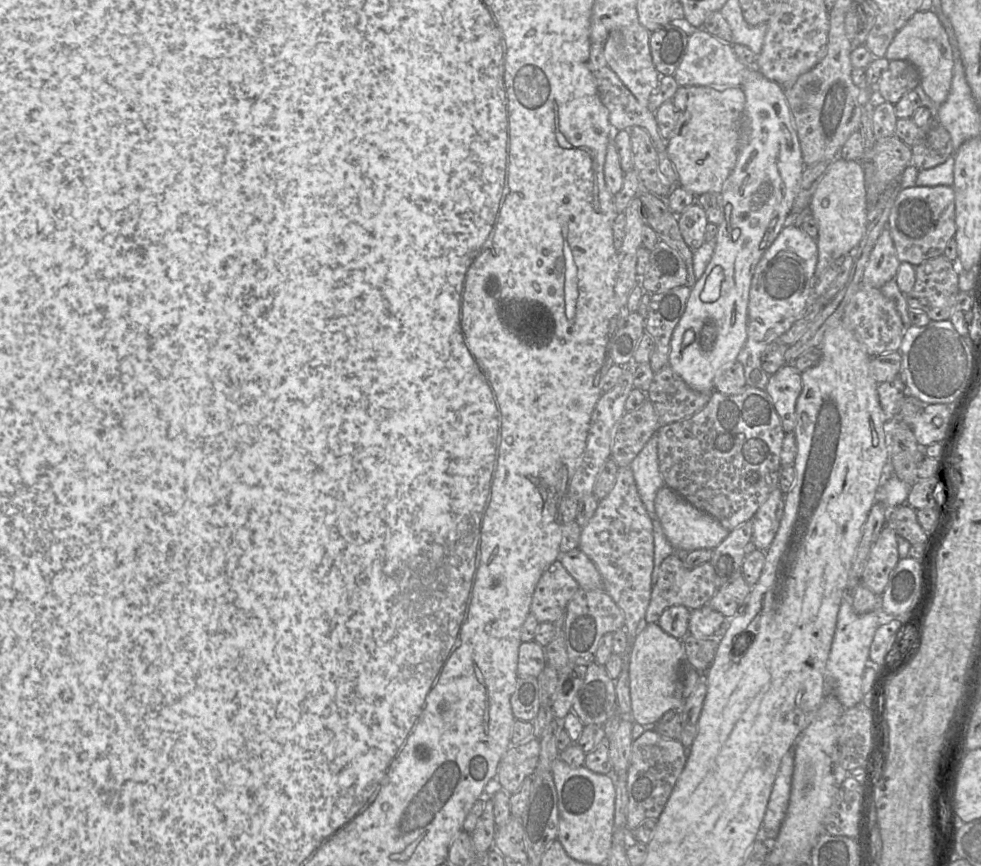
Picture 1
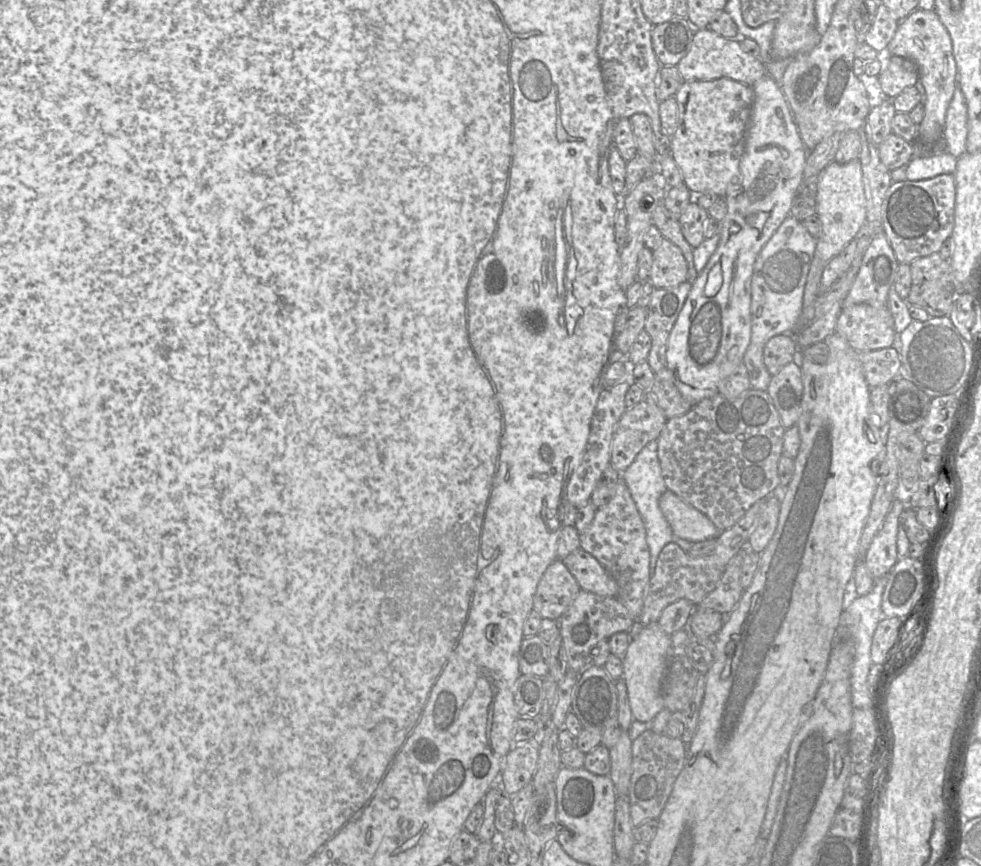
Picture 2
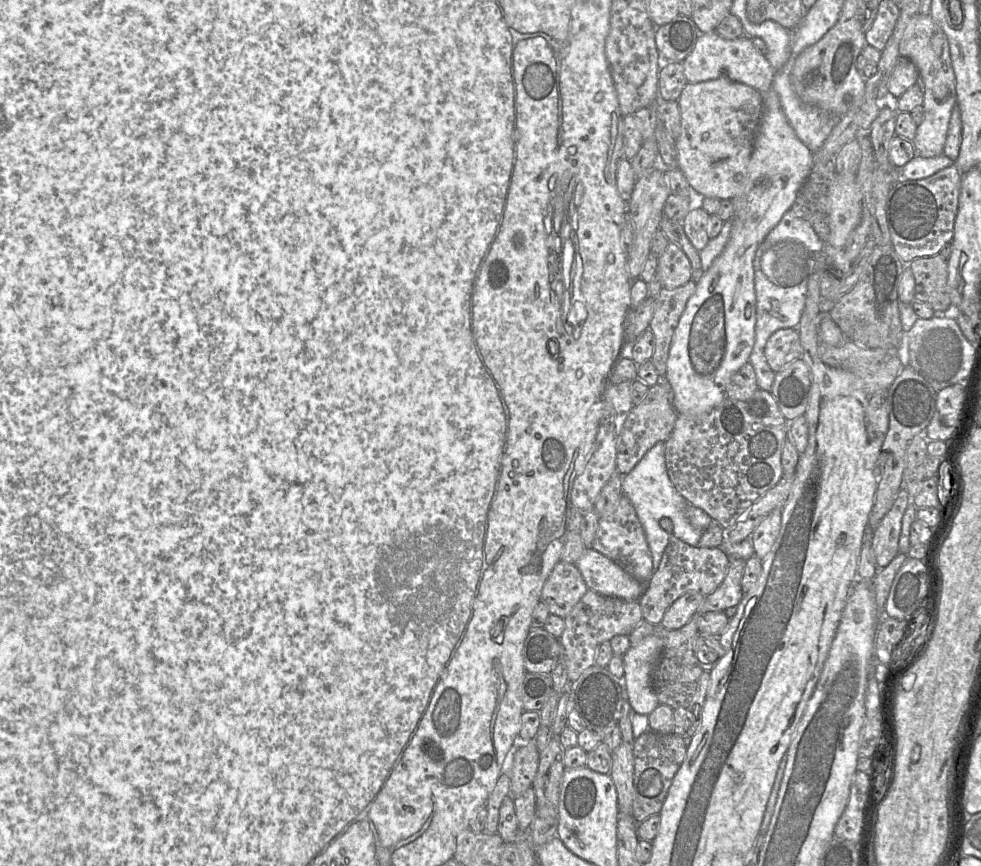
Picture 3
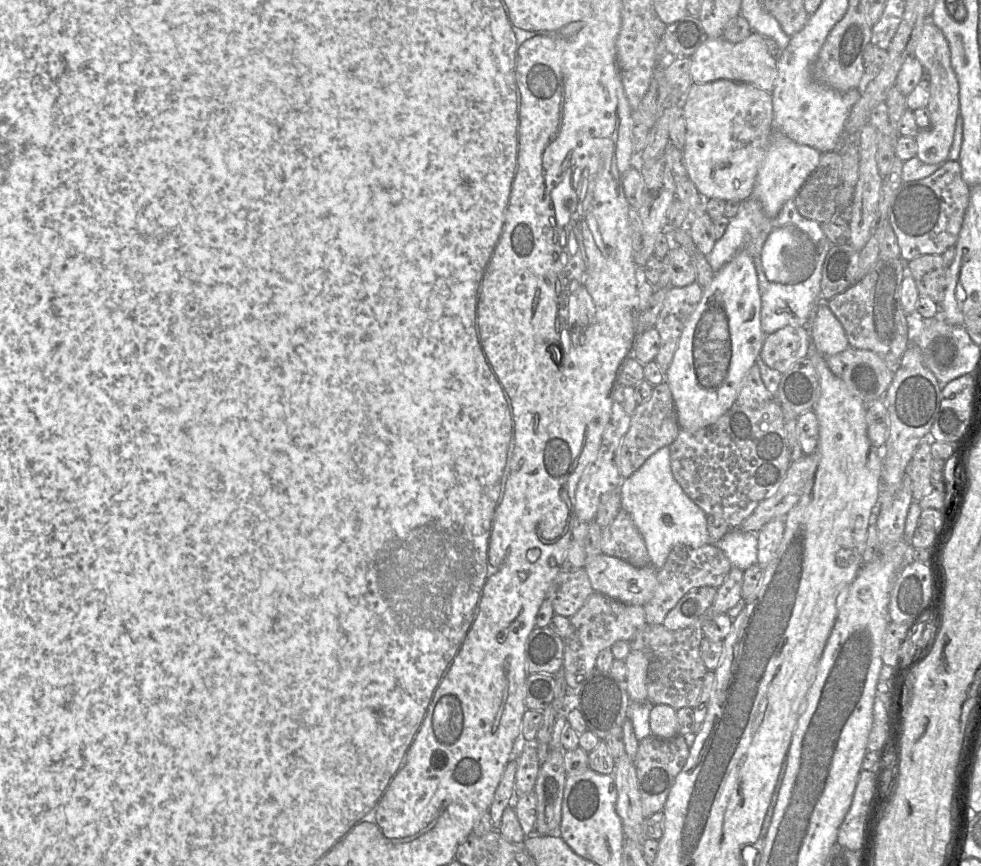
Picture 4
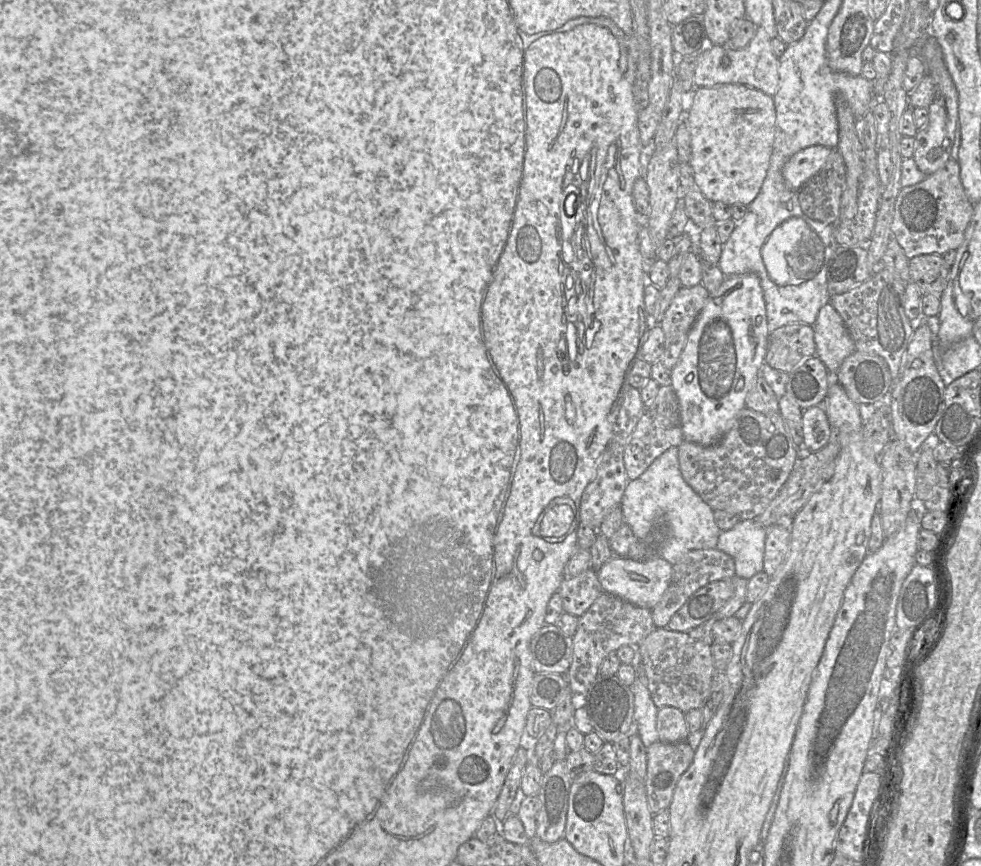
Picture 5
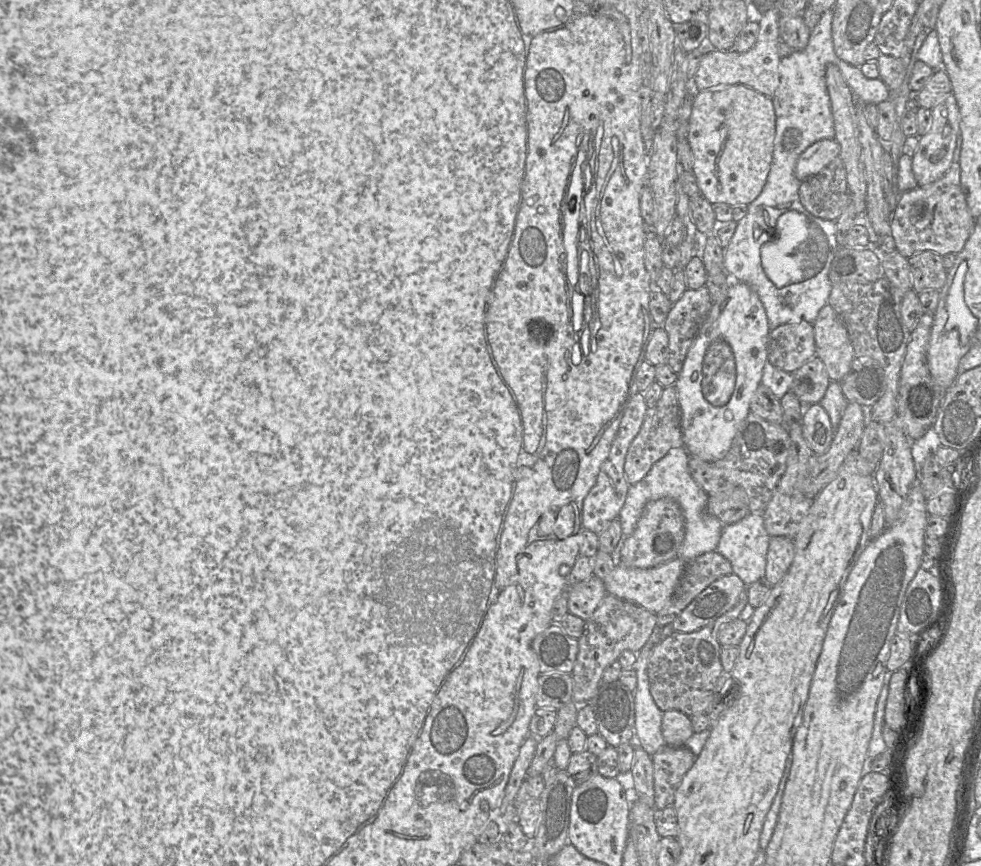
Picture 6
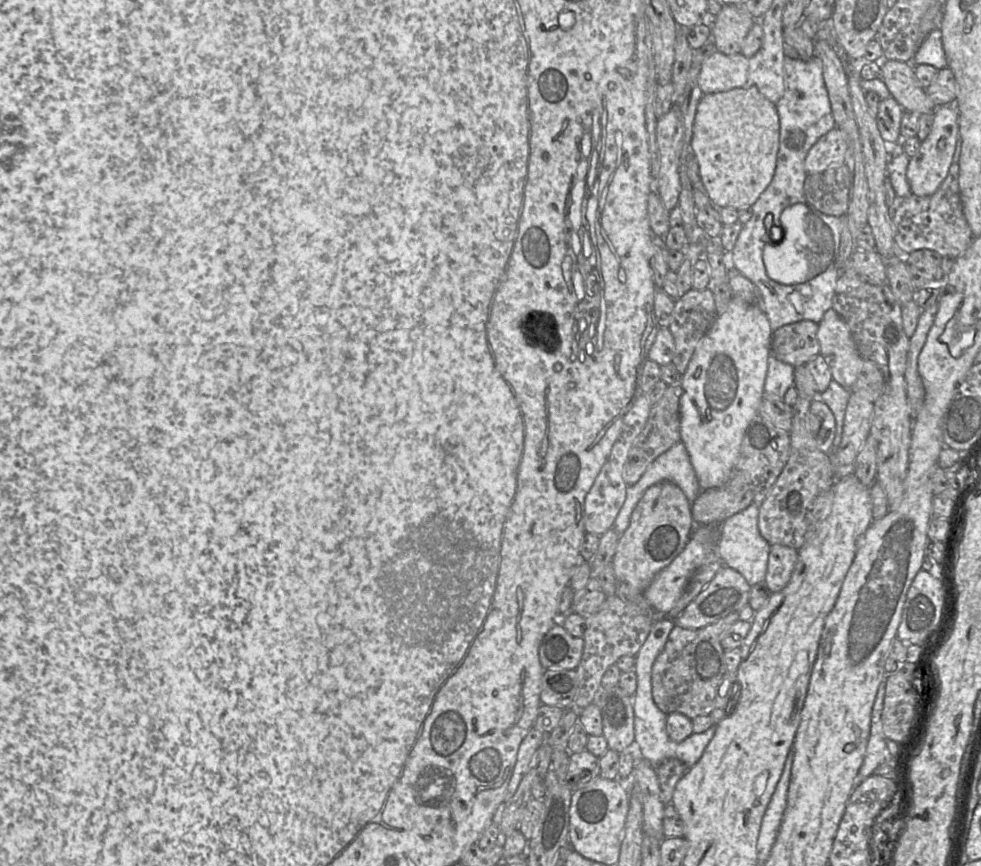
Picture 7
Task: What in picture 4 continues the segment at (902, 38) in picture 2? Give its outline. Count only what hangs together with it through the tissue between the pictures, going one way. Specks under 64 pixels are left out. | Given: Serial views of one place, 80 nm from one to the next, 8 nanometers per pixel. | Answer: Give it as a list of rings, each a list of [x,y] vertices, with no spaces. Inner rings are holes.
[[[930,20],[923,25],[920,36],[912,47],[912,53],[925,70],[925,77],[930,83],[929,125],[920,129],[915,137],[916,156],[925,164],[945,163],[953,143],[955,125],[959,114],[959,84],[951,66],[949,43],[943,32]]]

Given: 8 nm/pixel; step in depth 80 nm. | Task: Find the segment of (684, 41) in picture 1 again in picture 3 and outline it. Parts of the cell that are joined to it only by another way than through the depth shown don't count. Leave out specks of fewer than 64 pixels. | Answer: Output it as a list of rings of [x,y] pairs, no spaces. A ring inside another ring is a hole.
[[[678,15],[672,21],[657,26],[656,47],[664,62],[682,62],[694,49],[701,31],[691,17]]]

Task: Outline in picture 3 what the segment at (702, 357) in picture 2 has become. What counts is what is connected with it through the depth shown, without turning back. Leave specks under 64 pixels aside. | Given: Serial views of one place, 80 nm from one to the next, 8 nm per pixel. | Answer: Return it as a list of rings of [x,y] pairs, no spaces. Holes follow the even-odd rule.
[[[771,88],[762,94],[763,113],[748,163],[748,182],[742,193],[728,199],[732,201],[734,208],[733,216],[730,218],[732,224],[728,242],[697,282],[696,291],[688,299],[672,337],[664,377],[673,389],[673,406],[678,414],[697,416],[719,406],[727,398],[726,386],[730,378],[749,362],[755,342],[754,258],[756,250],[783,215],[791,209],[814,165],[814,152],[797,137],[782,110],[777,93]]]

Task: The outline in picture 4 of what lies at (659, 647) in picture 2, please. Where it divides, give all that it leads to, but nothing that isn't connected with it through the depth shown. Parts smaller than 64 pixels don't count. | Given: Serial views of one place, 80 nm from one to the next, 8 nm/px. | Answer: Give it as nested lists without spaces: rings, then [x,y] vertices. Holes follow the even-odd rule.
[[[631,650],[624,662],[627,667],[626,691],[630,700],[648,702],[646,679],[649,656],[642,651]]]

